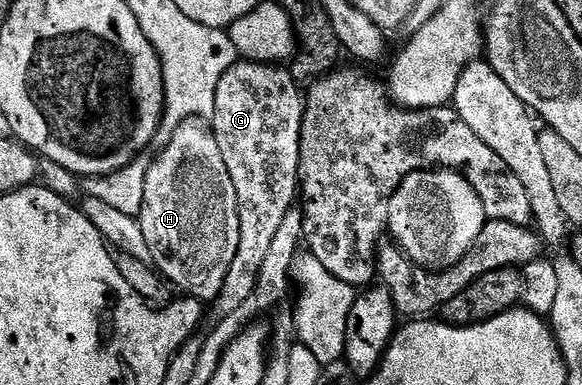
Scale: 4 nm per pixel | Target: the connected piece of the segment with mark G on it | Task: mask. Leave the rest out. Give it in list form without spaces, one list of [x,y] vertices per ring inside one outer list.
[[[248,61],[232,63],[215,89],[211,130],[219,145],[219,153],[223,153],[223,165],[227,165],[227,173],[231,173],[231,182],[235,185],[239,237],[228,260],[229,268],[225,271],[221,292],[213,303],[214,320],[234,312],[256,289],[271,241],[283,217],[295,207],[304,116],[302,88],[293,79],[292,70],[281,65]]]

